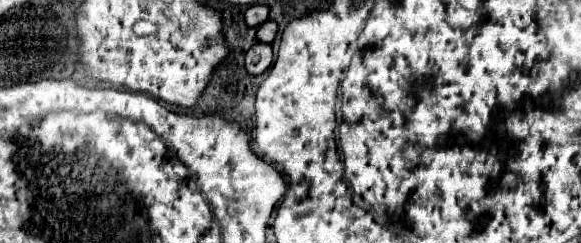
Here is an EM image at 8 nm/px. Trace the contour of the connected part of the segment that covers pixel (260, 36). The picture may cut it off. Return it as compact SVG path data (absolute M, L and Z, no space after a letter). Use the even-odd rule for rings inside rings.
M265 21L259 29L257 29L257 41L259 43L273 43L277 33L277 23L275 21Z

